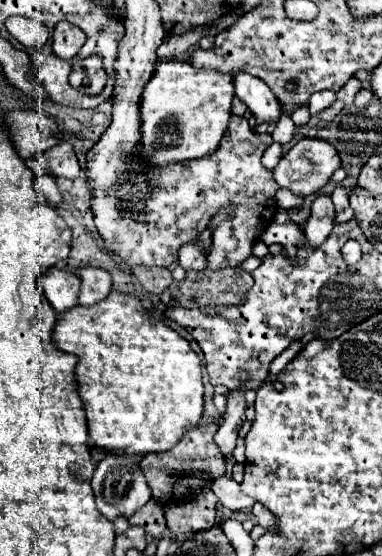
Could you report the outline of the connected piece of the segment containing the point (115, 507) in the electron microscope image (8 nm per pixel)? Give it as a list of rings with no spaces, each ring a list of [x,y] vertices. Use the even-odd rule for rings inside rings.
[[[106,456],[98,464],[98,468],[92,476],[96,508],[110,522],[114,522],[120,516],[130,518],[134,512],[138,512],[152,498],[152,494],[148,492],[148,484],[144,484],[144,476],[142,476],[138,464],[140,464],[138,456]]]

